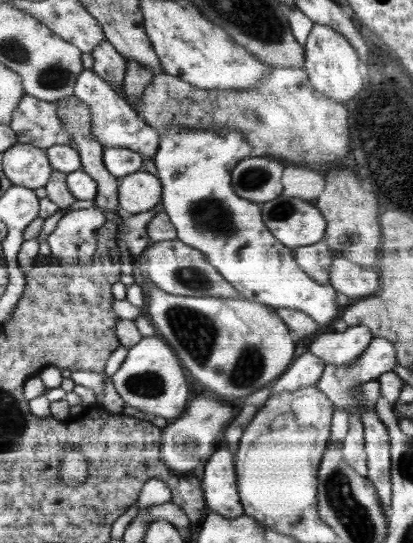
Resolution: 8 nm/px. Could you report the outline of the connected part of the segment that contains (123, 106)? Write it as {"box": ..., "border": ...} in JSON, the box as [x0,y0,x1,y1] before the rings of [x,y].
{"box":[73,69,159,160],"border":[[[84,69],[78,76],[73,96],[90,109],[92,138],[106,148],[124,147],[136,150],[146,160],[154,159],[159,149],[159,131],[150,126],[125,98],[117,93],[100,74],[93,69]]]}

